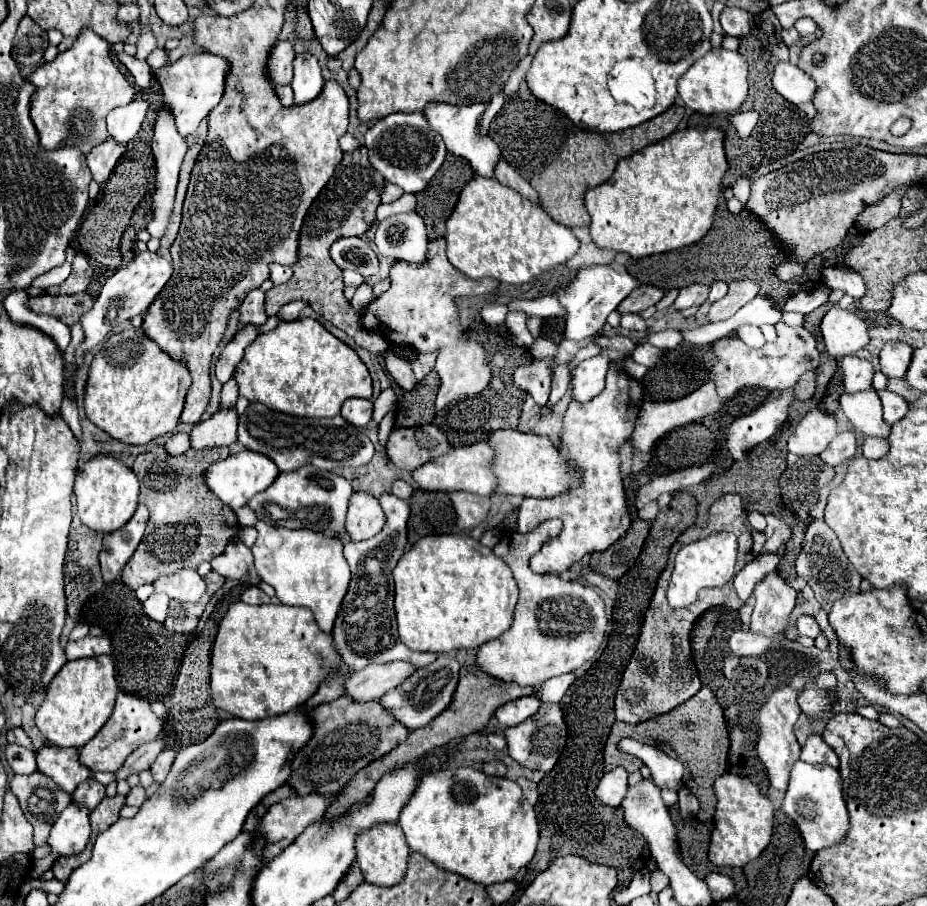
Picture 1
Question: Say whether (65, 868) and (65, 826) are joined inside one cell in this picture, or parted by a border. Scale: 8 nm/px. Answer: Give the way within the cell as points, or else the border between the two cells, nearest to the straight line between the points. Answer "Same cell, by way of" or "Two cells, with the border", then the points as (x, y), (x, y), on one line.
Two cells, with the border (51, 870), (52, 866), (55, 865), (57, 861), (63, 860), (67, 857), (77, 856), (78, 854), (83, 853), (91, 839)

